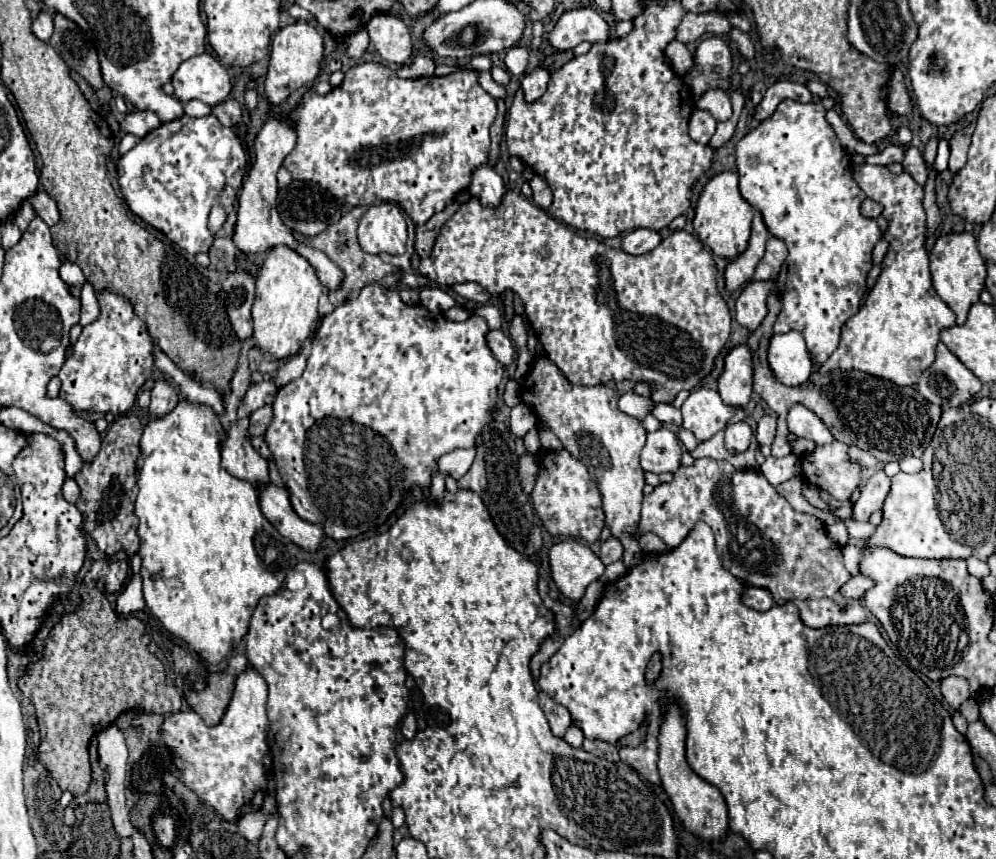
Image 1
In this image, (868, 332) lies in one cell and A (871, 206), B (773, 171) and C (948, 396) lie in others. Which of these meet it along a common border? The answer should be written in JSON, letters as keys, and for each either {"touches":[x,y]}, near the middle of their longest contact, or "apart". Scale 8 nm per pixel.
{"A":{"touches":[877,202]},"B":{"touches":[843,324]},"C":{"touches":[929,365]}}

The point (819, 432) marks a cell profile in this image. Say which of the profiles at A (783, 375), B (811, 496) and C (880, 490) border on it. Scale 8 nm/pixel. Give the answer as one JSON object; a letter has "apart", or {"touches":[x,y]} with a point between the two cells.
{"A":"apart","B":"apart","C":"apart"}

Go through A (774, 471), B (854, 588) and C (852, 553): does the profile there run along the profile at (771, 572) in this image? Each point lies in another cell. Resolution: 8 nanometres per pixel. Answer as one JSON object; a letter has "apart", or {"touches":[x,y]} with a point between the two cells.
{"A":{"touches":[766,479]},"B":{"touches":[847,597]},"C":{"touches":[843,562]}}

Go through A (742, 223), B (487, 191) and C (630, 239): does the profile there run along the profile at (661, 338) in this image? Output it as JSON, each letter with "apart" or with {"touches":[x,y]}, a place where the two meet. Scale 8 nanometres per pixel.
{"A":{"touches":[703,243]},"B":{"touches":[486,204]},"C":{"touches":[644,252]}}

